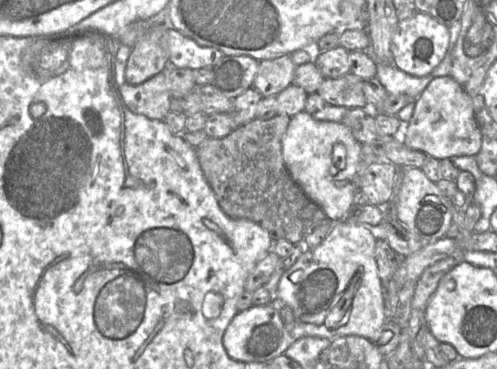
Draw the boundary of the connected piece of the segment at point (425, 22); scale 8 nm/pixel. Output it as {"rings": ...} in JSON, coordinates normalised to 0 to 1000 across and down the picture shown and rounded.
{"rings":[[[837,30],[825,49],[799,62],[785,119],[789,171],[827,206],[859,206],[893,157],[903,122],[903,100],[899,70],[859,35]]]}

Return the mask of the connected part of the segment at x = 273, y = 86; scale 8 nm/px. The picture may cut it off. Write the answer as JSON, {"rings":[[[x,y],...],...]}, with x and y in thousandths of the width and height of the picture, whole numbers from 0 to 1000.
{"rings":[[[565,149],[519,168],[519,187],[507,236],[527,263],[557,260],[590,225],[596,176],[584,149]]]}

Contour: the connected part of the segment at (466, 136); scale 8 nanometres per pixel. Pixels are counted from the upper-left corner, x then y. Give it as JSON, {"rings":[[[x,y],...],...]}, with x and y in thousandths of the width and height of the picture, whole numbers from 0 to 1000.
{"rings":[[[903,203],[871,211],[835,268],[823,331],[809,336],[807,382],[881,434],[956,423],[968,401],[968,358],[946,263]]]}

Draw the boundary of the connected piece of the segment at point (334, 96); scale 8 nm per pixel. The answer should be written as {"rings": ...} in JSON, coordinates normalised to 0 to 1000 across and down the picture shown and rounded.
{"rings":[[[704,195],[676,214],[654,211],[638,252],[660,285],[700,295],[734,293],[738,274],[728,238],[730,220]]]}

